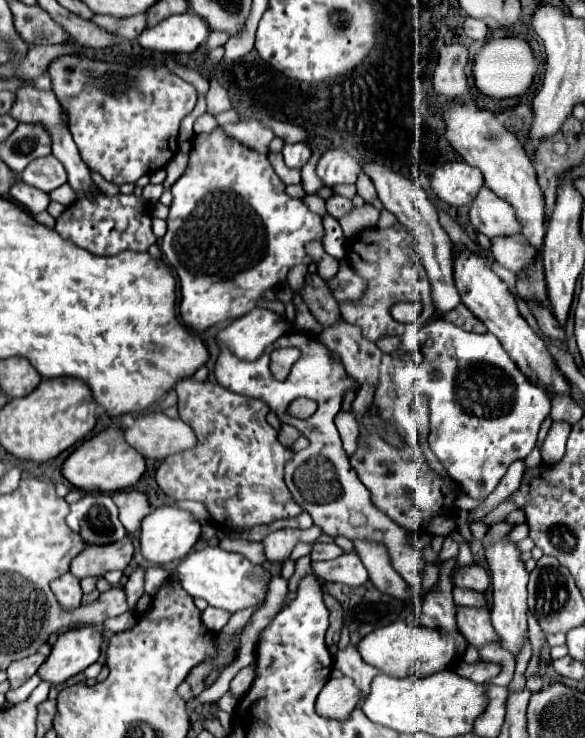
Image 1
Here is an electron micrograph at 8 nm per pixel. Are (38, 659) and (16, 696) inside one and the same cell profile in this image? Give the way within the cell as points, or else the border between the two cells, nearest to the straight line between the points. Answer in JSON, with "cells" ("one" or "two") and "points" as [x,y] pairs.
{"cells":"two","points":[[12,688],[19,688],[20,686],[22,686],[22,684],[24,684],[24,682],[28,681],[28,678],[31,678],[35,673],[37,673]]}

